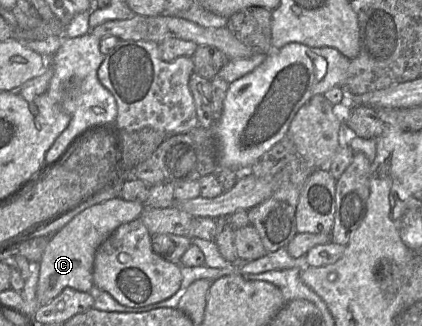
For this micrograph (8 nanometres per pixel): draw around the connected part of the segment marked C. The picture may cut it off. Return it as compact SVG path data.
M113 198L85 209L51 237L40 261L36 291L39 304L48 304L67 287L90 292L94 285L93 265L97 249L120 225L140 218L143 208L143 203Z

